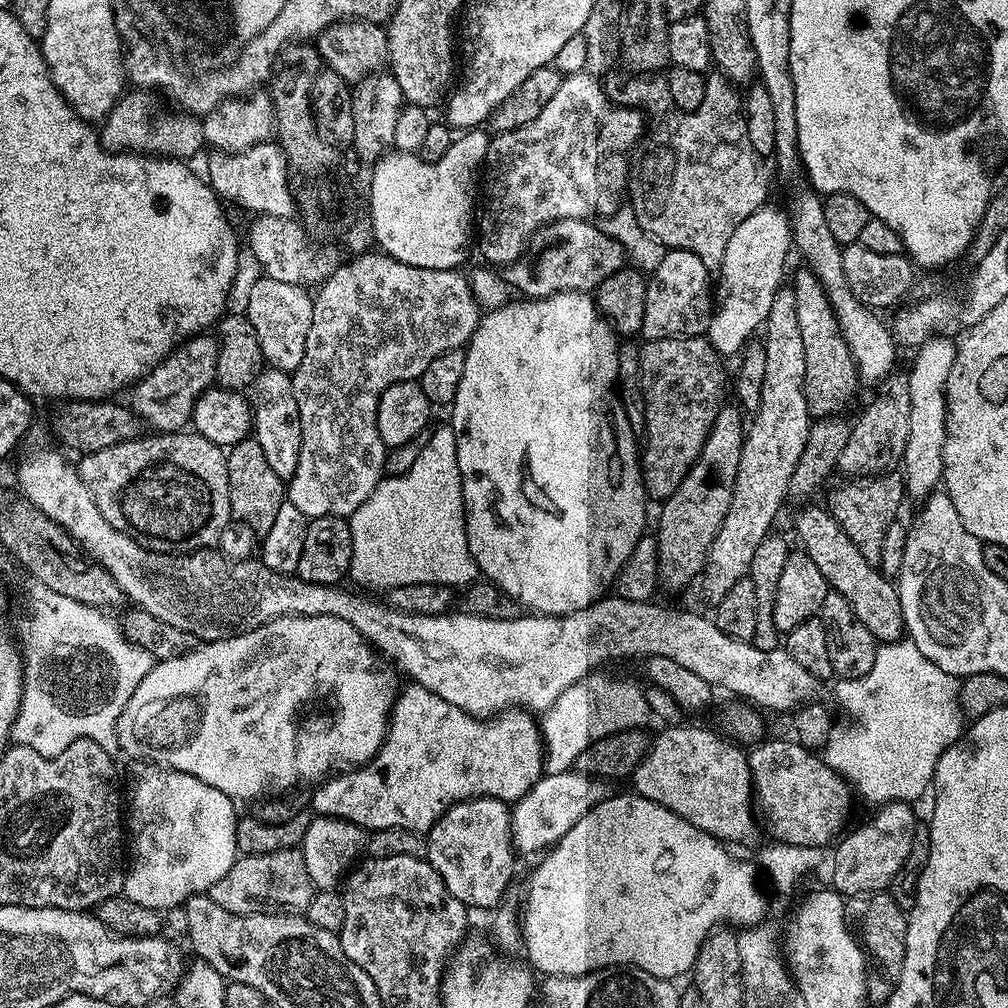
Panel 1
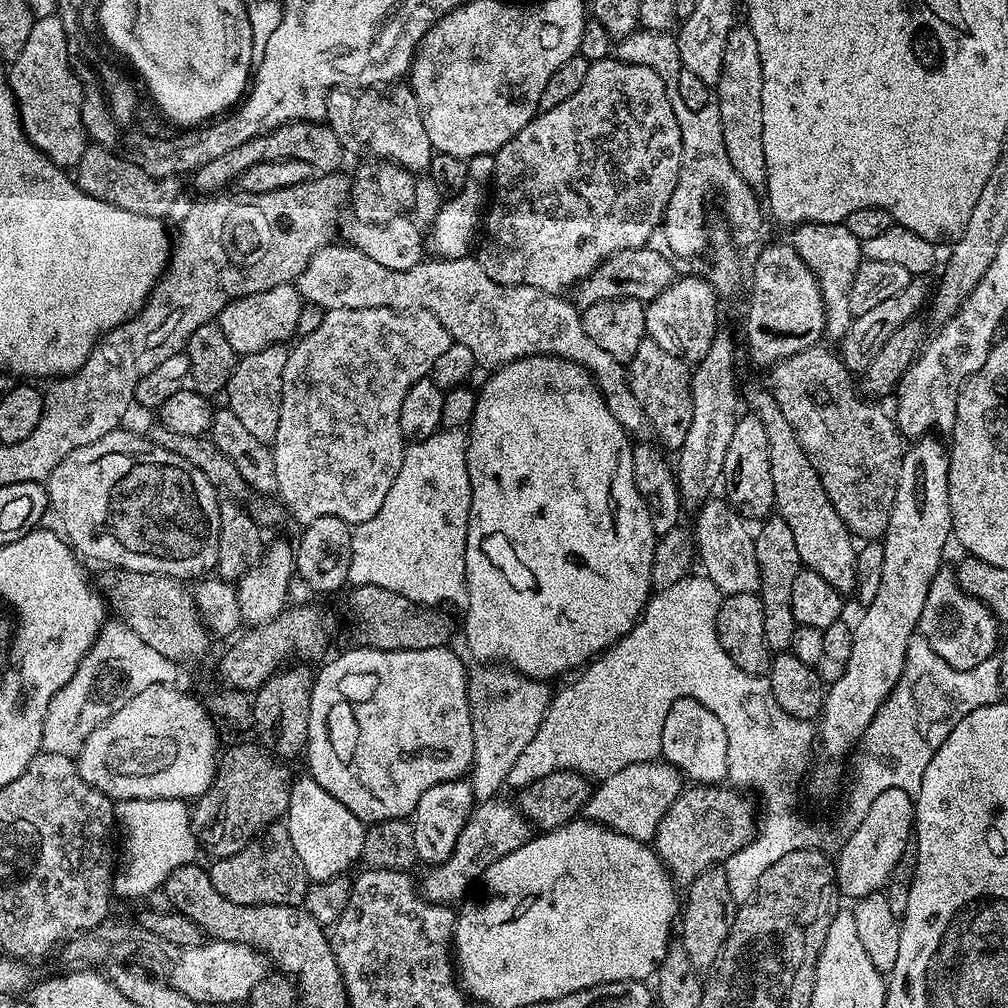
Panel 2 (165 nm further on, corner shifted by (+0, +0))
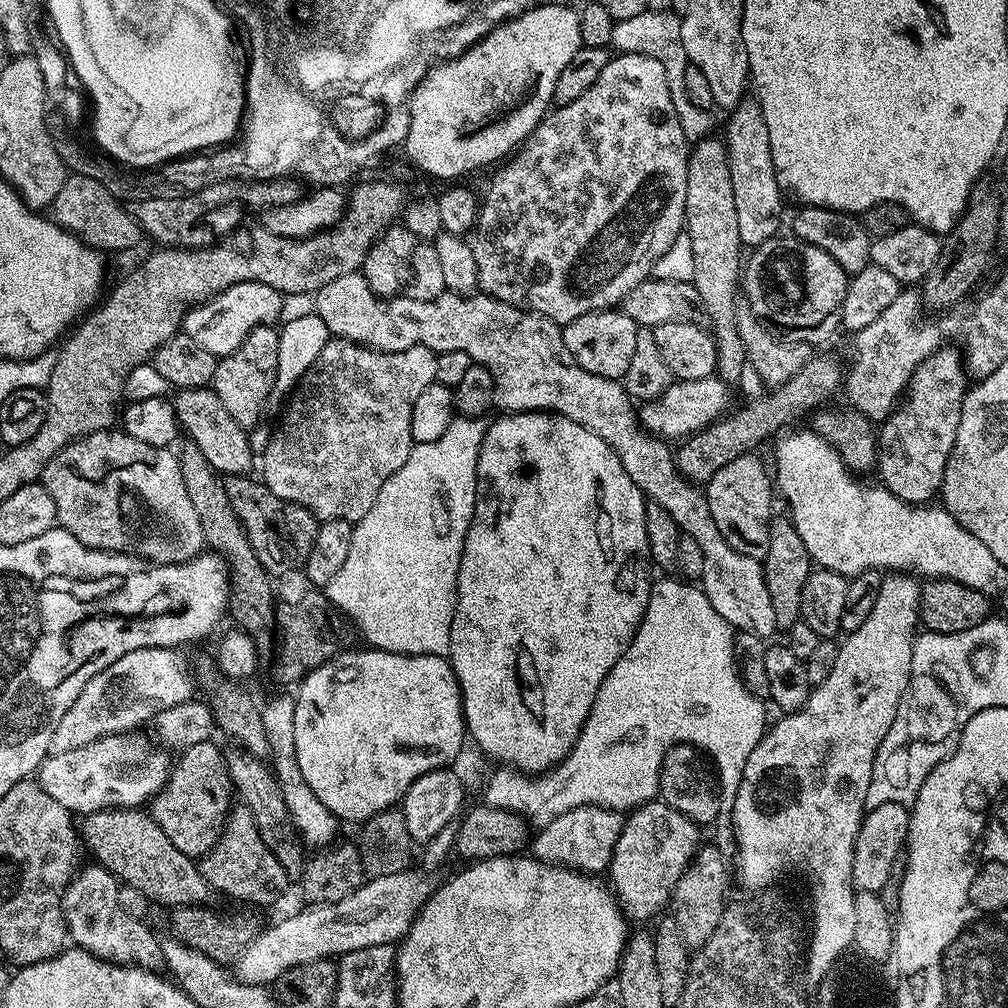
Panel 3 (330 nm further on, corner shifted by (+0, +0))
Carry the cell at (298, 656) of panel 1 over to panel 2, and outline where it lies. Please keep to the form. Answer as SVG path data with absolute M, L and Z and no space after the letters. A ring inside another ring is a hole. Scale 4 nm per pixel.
M149 684L146 690L132 693L131 698L123 701L114 715L109 716L106 723L101 724L98 731L88 737L86 749L89 762L96 764L99 760L108 760L108 768L98 769L96 776L100 780L109 780L107 791L113 797L188 802L207 792L216 776L218 763L216 728L212 725L213 717L205 705L193 696L179 692L176 686Z

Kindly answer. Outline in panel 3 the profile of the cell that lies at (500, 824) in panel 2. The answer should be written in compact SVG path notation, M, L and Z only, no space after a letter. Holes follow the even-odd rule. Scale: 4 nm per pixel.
M405 870L398 874L386 874L385 876L373 876L365 879L363 886L354 890L354 894L346 894L342 902L333 904L308 904L301 912L280 920L263 929L259 936L255 936L246 946L246 950L234 962L235 979L244 981L245 984L275 985L280 975L285 974L294 966L315 960L339 958L346 952L354 950L366 950L370 946L382 946L383 944L395 945L404 939L404 935L410 930L410 926L416 920L421 908L427 903L434 891L431 875L423 871L412 872Z

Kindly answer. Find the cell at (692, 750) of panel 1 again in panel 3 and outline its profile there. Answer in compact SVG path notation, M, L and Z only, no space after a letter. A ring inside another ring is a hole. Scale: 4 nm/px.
M597 804L578 806L555 816L535 833L530 852L545 864L575 868L585 874L600 874L612 861L612 851L624 829L625 817L615 808L600 808ZM536 840L536 841L535 841ZM532 848L532 849L531 849Z

